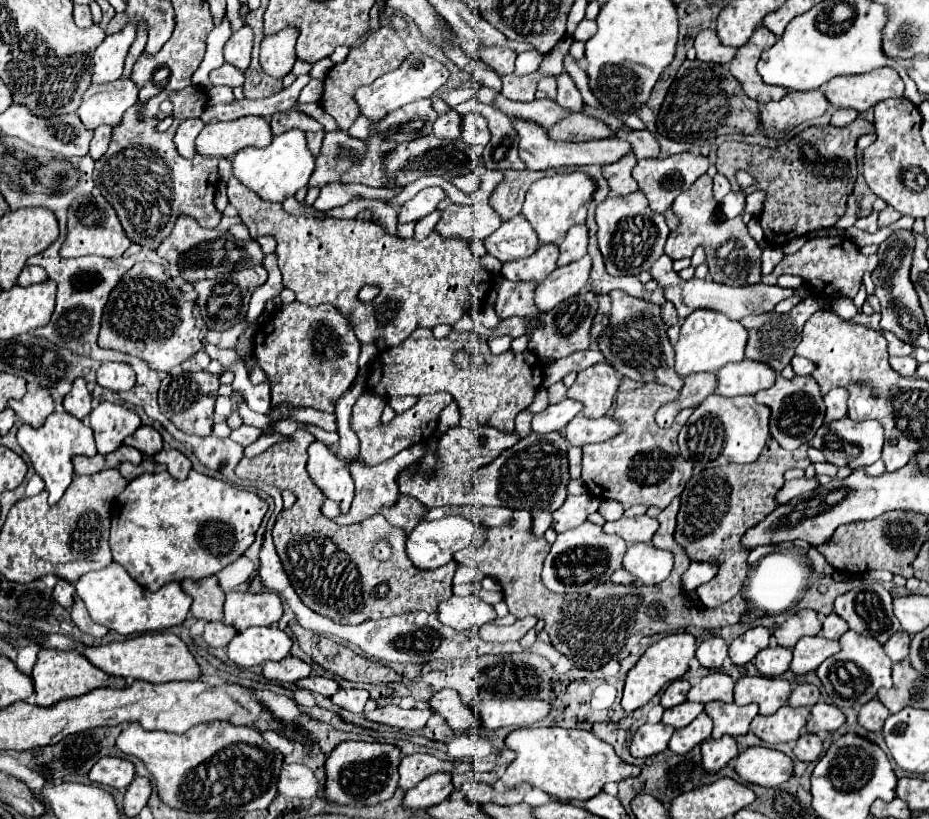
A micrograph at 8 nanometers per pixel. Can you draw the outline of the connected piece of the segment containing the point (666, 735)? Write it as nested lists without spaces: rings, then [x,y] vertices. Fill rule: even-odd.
[[[663,723],[641,725],[637,729],[633,741],[631,741],[631,747],[629,747],[631,755],[633,757],[651,757],[651,755],[657,755],[657,753],[665,751],[673,731],[675,731],[673,727],[667,727]]]

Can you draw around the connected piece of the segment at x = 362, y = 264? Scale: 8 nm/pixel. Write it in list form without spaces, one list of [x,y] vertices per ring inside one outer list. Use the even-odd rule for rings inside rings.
[[[231,177],[227,183],[229,203],[239,211],[243,223],[249,227],[251,237],[273,235],[277,239],[277,261],[281,269],[282,283],[295,293],[296,300],[311,307],[319,303],[333,303],[341,313],[345,313],[355,329],[355,335],[361,343],[383,341],[387,347],[403,343],[415,329],[447,323],[455,325],[479,299],[484,300],[491,287],[491,273],[479,263],[471,253],[469,243],[459,237],[443,237],[439,231],[433,231],[425,239],[417,241],[415,237],[403,239],[387,233],[375,221],[359,219],[315,219],[315,217],[295,217],[289,215],[281,203],[271,203],[261,199],[249,187],[245,187],[237,177]],[[365,285],[379,287],[379,295],[363,303],[357,293]]]

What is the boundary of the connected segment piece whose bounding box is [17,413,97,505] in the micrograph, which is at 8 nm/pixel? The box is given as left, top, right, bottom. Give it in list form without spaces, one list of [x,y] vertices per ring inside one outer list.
[[[51,413],[45,421],[43,427],[33,429],[31,425],[23,425],[17,431],[17,441],[23,447],[23,451],[29,455],[35,471],[41,475],[41,479],[45,481],[45,489],[49,493],[49,505],[57,503],[61,499],[61,495],[65,493],[65,489],[69,487],[71,479],[73,479],[73,463],[71,457],[73,455],[95,455],[95,437],[93,437],[93,429],[89,429],[89,425],[69,413]]]

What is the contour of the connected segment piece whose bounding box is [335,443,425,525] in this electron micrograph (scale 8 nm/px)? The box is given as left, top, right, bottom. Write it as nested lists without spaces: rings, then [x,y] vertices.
[[[417,443],[405,451],[401,451],[399,455],[395,455],[393,459],[385,461],[385,463],[379,463],[377,467],[373,465],[367,465],[361,457],[357,461],[349,461],[349,469],[351,469],[351,477],[355,481],[355,499],[353,499],[353,505],[349,509],[347,515],[341,515],[341,517],[335,517],[335,521],[339,525],[351,525],[351,523],[357,523],[357,521],[363,521],[365,517],[371,517],[375,513],[379,513],[379,509],[383,505],[393,505],[397,495],[399,495],[399,489],[395,485],[395,475],[399,473],[399,469],[403,469],[405,465],[409,465],[411,461],[415,459],[421,459],[425,455],[425,445],[423,443]]]

